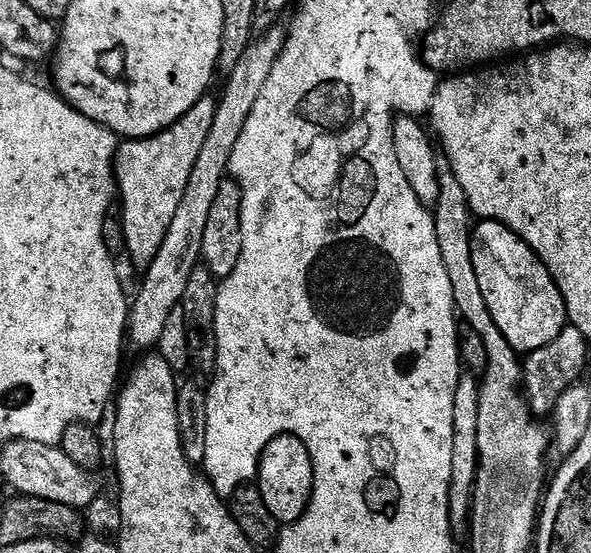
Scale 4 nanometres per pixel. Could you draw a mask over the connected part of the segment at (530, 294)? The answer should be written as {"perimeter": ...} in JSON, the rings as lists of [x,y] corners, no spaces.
{"perimeter":[[[478,220],[472,230],[471,263],[475,263],[483,303],[487,303],[495,327],[499,327],[503,339],[511,343],[518,355],[528,355],[539,351],[539,347],[547,347],[567,324],[565,300],[555,279],[526,241],[503,223]]]}

